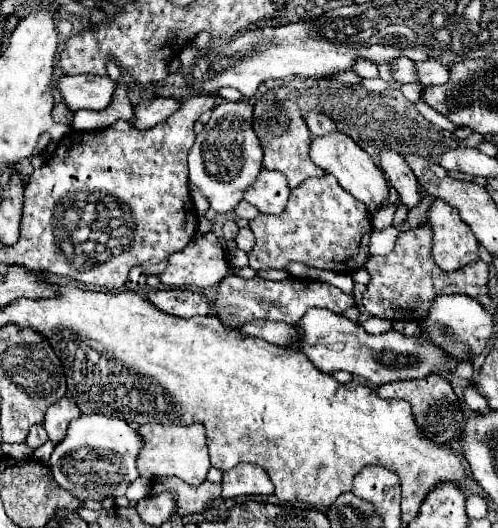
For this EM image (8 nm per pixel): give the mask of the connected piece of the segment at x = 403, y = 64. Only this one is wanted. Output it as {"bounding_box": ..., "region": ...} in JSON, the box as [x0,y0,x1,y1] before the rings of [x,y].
{"bounding_box":[391,57,417,83],"region":[[[397,57],[393,59],[391,63],[391,75],[397,83],[415,83],[417,81],[417,75],[415,75],[415,67],[413,67],[413,61],[411,59],[405,59],[405,57]]]}

